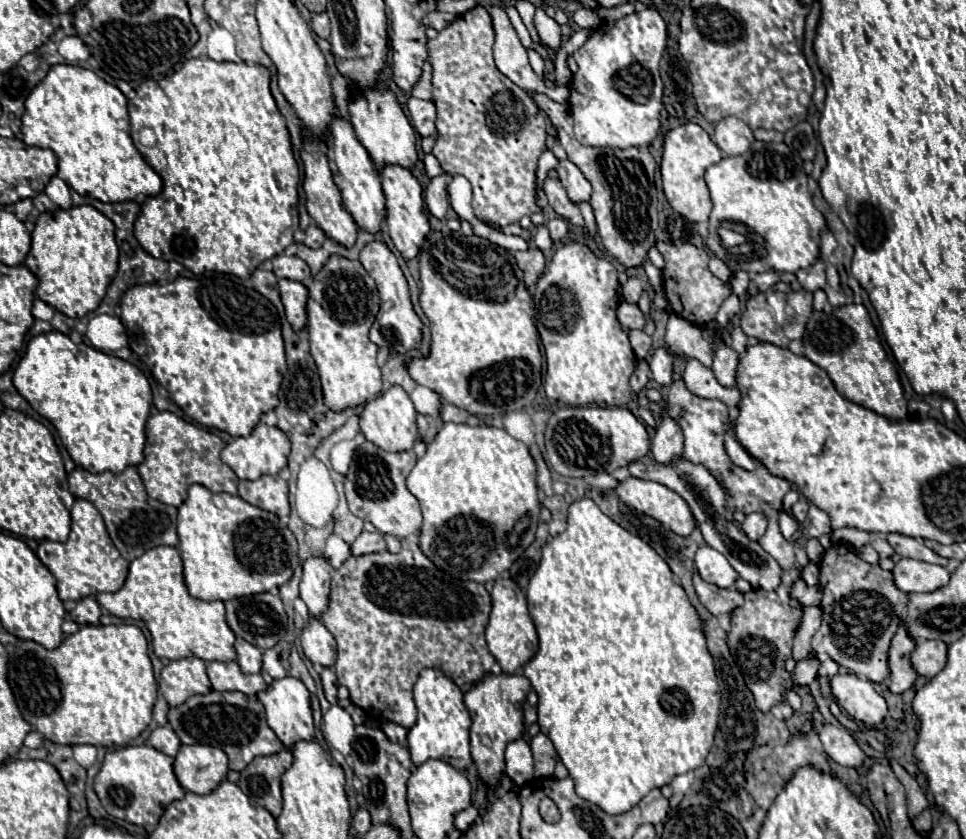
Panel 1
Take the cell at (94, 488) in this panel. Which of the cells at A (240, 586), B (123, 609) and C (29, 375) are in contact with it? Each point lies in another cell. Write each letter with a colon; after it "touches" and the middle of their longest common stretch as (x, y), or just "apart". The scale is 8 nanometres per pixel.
A: touches (176, 527)
B: touches (153, 547)
C: touches (106, 470)

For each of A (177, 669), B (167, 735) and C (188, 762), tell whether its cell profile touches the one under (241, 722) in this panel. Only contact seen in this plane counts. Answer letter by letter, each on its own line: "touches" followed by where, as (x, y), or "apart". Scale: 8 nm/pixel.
A: touches (190, 697)
B: touches (175, 733)
C: touches (213, 746)

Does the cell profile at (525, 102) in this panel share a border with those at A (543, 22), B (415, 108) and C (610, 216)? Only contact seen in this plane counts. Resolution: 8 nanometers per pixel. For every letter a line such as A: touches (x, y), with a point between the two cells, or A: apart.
A: apart
B: touches (436, 118)
C: touches (539, 108)

